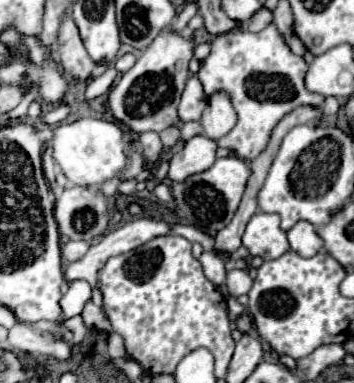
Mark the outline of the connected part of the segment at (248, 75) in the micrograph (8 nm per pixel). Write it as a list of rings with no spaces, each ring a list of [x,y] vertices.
[[[268,25],[258,33],[234,29],[218,35],[198,73],[204,93],[212,95],[216,91],[226,91],[238,113],[238,123],[218,141],[218,145],[234,151],[240,159],[250,161],[266,147],[272,129],[286,113],[300,105],[322,105],[324,97],[304,87],[306,69],[306,61],[290,51],[274,25]]]

